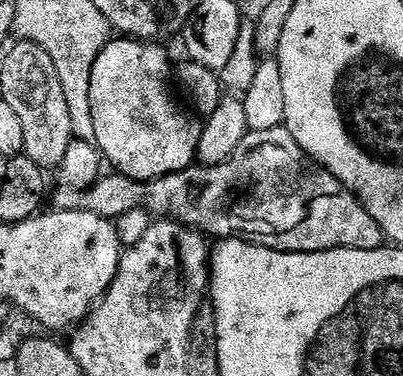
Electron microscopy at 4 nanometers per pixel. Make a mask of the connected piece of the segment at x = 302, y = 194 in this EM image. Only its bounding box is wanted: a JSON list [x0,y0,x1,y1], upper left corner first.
[52,125,387,254]

